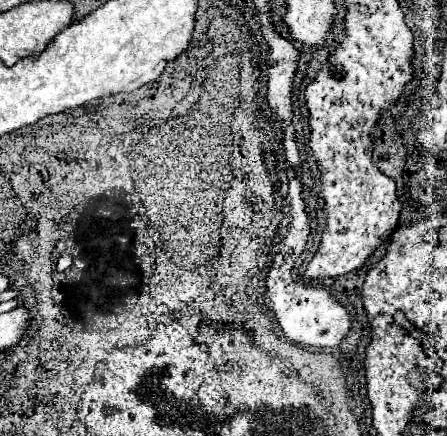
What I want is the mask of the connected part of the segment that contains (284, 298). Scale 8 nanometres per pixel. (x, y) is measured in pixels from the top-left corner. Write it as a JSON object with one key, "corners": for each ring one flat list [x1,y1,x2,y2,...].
{"corners":[[302,169,294,175,292,181,292,193,288,193,288,201,292,201,292,233,288,233,288,241,284,241,284,249,276,253,276,261,266,269,264,285,268,287,268,309,280,317,280,329,292,337,292,341,300,341,300,345,314,345,316,349,328,349,338,347,342,339,352,329,352,319,348,309,328,291,322,287,310,287,306,281,292,277,292,267,296,259,302,255,308,235,310,235,310,219,304,207,304,195,302,195]]}

